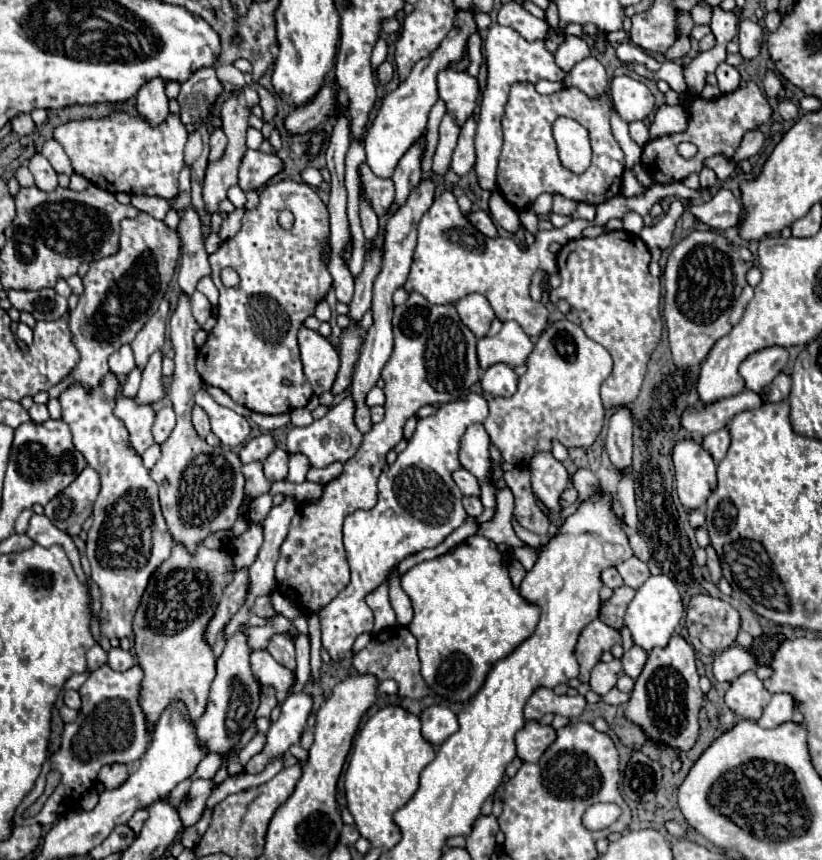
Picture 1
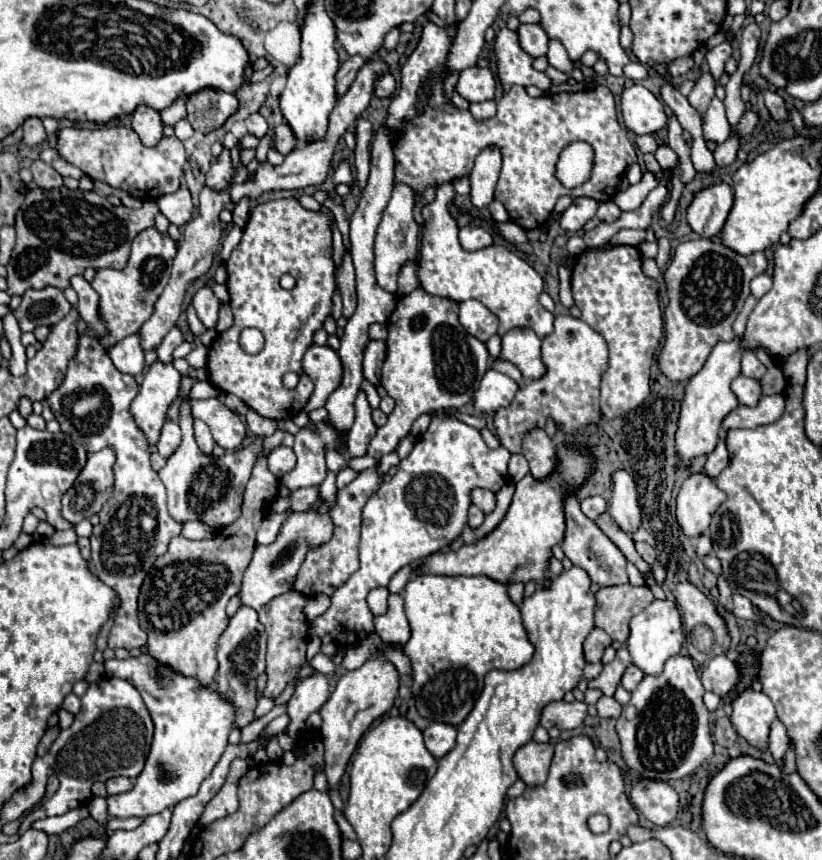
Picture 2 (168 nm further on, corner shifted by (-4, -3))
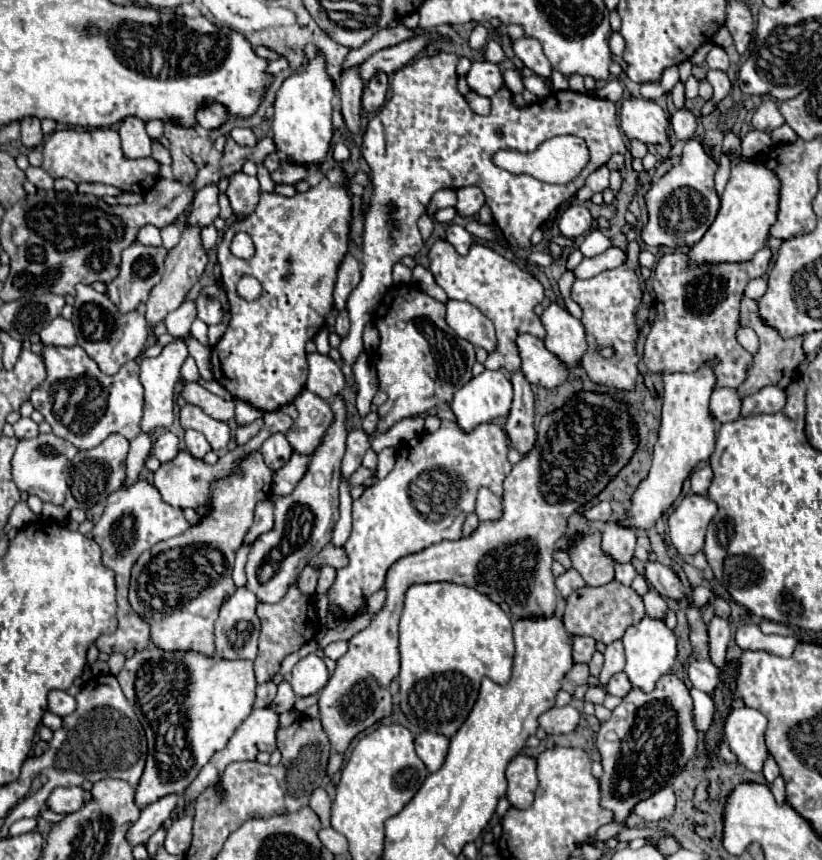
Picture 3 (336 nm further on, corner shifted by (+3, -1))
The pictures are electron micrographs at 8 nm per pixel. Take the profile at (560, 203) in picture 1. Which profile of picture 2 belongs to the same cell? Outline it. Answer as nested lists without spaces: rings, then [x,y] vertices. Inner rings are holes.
[[[577,197],[575,203],[561,215],[561,227],[565,231],[583,231],[583,225],[595,215],[599,201],[589,197]]]

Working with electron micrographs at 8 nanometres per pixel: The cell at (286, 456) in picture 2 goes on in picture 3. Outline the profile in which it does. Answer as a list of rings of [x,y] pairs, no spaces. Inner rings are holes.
[[[276,433],[276,435],[272,435],[272,437],[268,437],[268,439],[264,441],[260,453],[262,453],[262,457],[264,457],[264,463],[266,463],[272,471],[276,471],[276,469],[280,469],[280,467],[290,459],[292,447],[290,447],[290,443],[286,441],[286,437],[284,437],[282,433]]]

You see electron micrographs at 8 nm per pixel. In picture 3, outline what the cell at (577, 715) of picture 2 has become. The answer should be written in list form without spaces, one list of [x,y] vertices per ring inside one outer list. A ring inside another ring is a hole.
[[[564,705],[564,707],[552,707],[546,713],[542,713],[538,717],[540,727],[548,733],[548,735],[560,735],[560,733],[570,733],[576,729],[580,721],[580,711],[572,705]]]

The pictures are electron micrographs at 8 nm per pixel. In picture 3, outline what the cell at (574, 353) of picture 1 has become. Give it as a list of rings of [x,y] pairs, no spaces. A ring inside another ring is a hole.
[[[550,303],[542,313],[542,323],[546,327],[544,347],[554,353],[570,371],[574,371],[588,347],[582,321],[572,317],[564,307]]]

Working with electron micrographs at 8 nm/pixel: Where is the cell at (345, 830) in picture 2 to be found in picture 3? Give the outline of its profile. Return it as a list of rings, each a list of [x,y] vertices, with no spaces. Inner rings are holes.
[[[318,787],[318,789],[312,793],[312,797],[310,797],[310,807],[312,807],[312,811],[320,817],[322,825],[324,825],[324,827],[330,827],[330,807],[332,807],[332,801],[330,801],[328,793],[326,793],[322,787]]]

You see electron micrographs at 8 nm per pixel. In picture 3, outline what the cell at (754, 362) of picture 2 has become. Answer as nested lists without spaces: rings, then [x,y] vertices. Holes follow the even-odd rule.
[[[768,247],[760,249],[750,261],[716,263],[716,265],[712,265],[712,263],[692,265],[688,253],[682,253],[682,251],[662,255],[662,259],[658,261],[658,265],[654,269],[654,277],[652,277],[652,287],[656,293],[656,317],[652,321],[652,329],[650,329],[646,345],[644,345],[646,367],[658,375],[690,373],[690,371],[696,371],[708,357],[716,355],[720,359],[720,365],[716,367],[716,387],[740,387],[748,377],[748,369],[752,367],[752,355],[736,339],[740,297],[750,279],[762,277],[766,273],[770,257],[772,257],[772,253]]]

